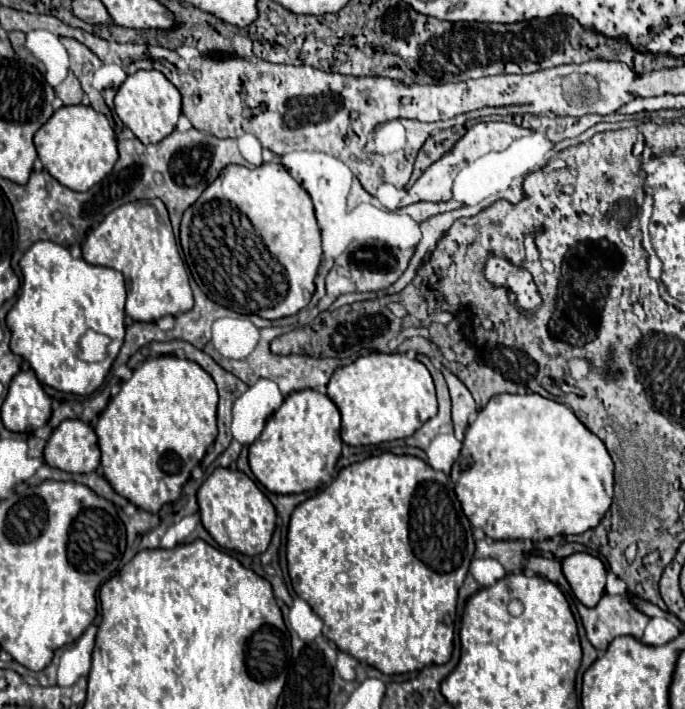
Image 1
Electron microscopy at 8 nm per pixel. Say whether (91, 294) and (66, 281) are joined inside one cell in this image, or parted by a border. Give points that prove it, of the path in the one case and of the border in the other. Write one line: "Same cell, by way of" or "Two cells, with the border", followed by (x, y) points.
Same cell, by way of (83, 286)

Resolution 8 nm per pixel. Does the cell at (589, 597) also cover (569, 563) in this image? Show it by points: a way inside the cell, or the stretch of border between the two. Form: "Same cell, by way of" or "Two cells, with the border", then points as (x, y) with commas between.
Same cell, by way of (584, 583)

